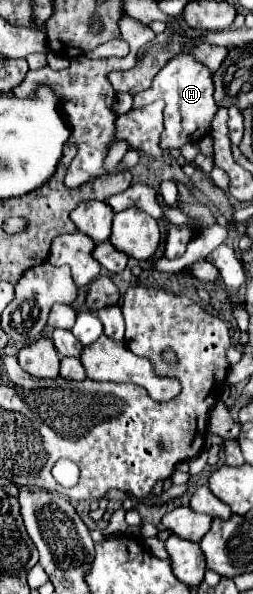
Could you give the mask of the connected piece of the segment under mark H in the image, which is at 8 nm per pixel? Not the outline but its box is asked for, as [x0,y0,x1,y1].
[133,52,217,148]

